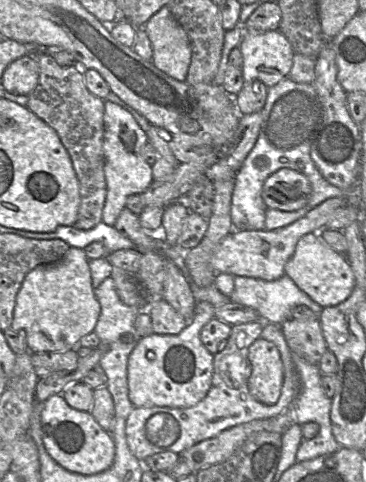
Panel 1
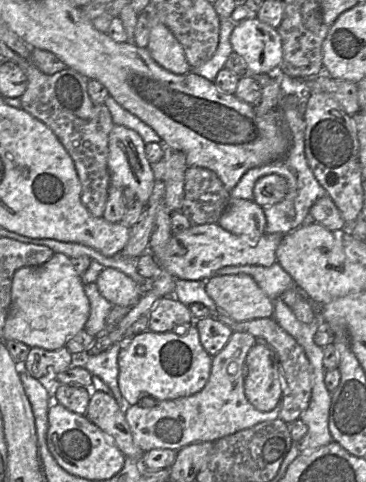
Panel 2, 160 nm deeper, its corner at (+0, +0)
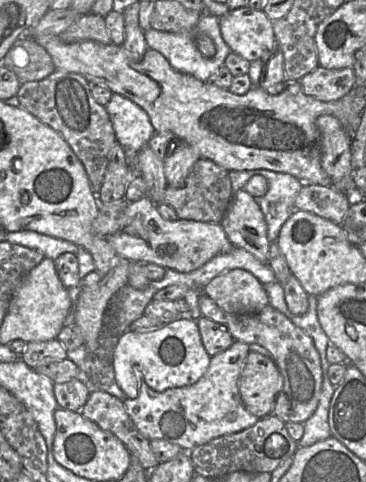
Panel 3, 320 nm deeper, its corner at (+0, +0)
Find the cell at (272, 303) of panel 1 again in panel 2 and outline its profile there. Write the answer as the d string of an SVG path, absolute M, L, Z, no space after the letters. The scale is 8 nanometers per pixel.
M278 262L269 267L259 265L227 266L215 273L216 276L238 274L252 277L272 301L280 298L288 289L297 289L304 298L310 300L307 293L296 285L293 278Z

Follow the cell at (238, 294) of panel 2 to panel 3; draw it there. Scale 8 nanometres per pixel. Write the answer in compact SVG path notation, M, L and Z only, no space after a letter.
M243 269L216 276L203 287L202 293L224 311L236 315L258 314L269 305L262 283Z

